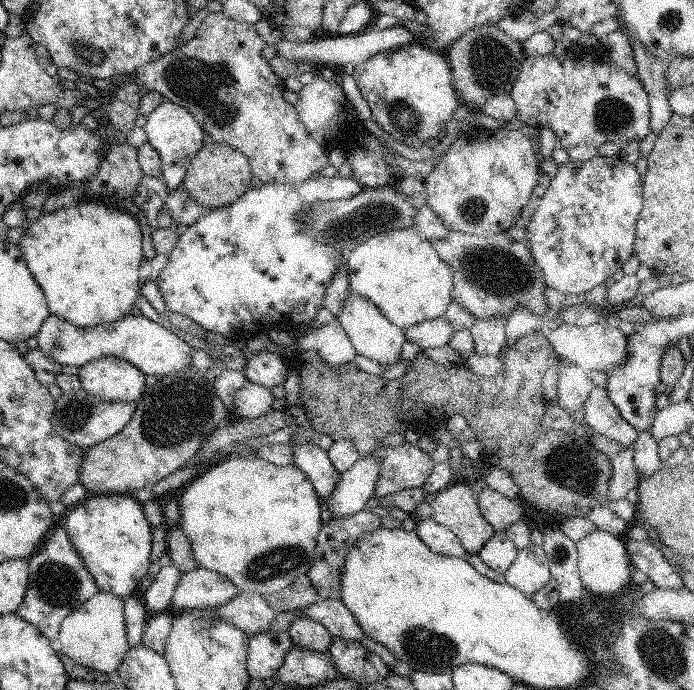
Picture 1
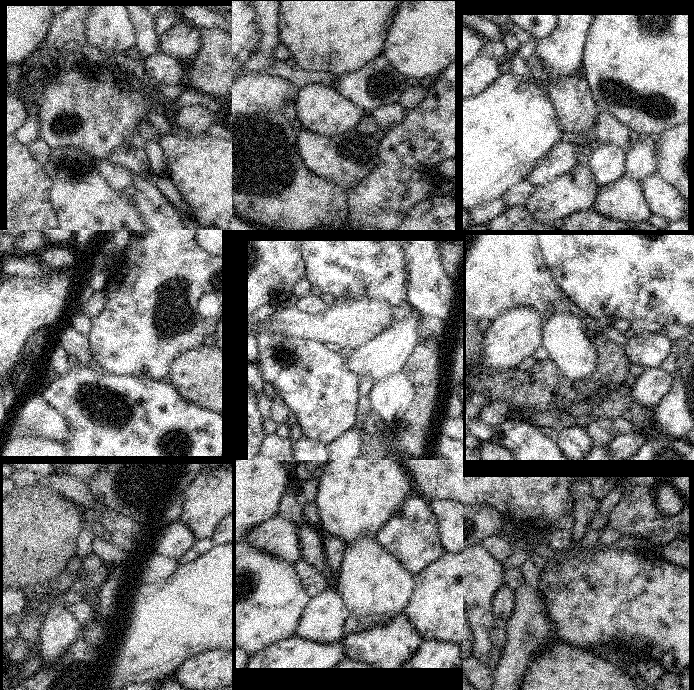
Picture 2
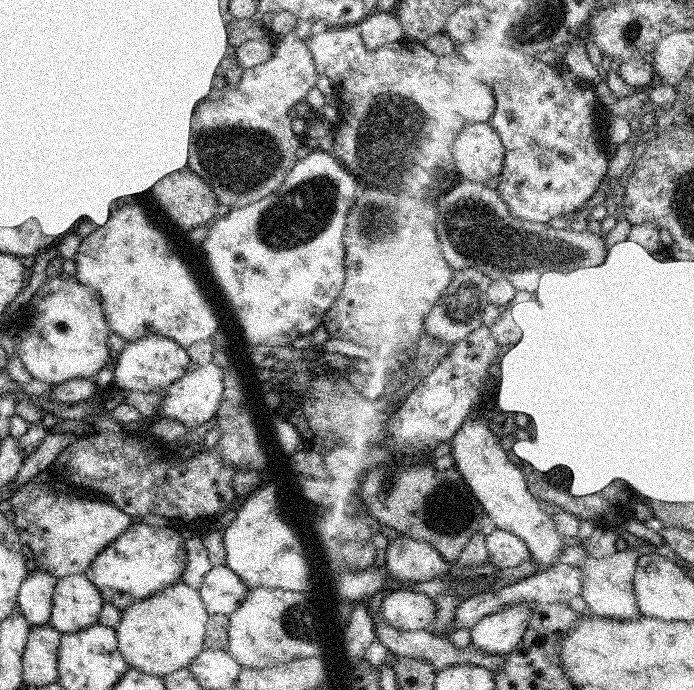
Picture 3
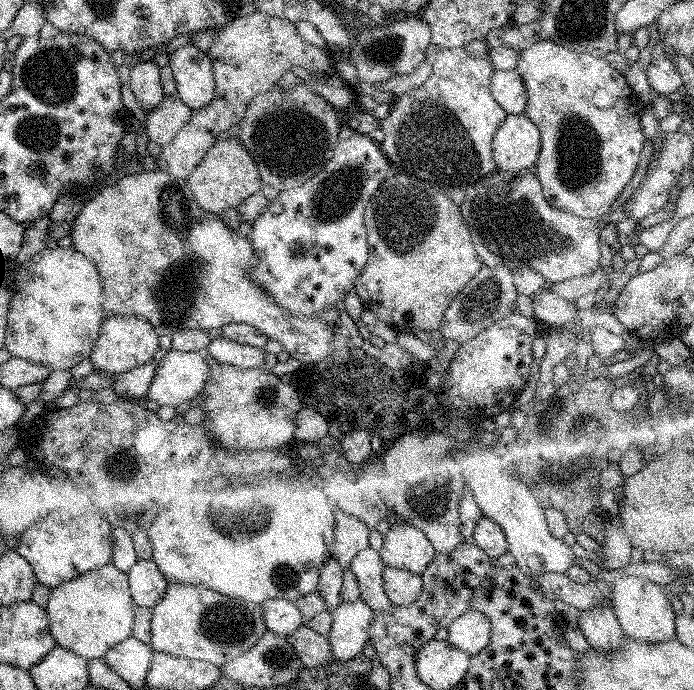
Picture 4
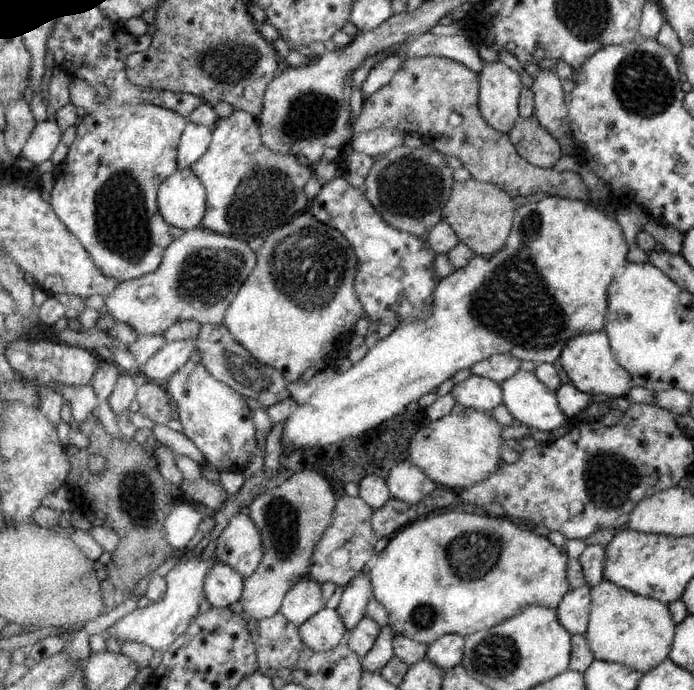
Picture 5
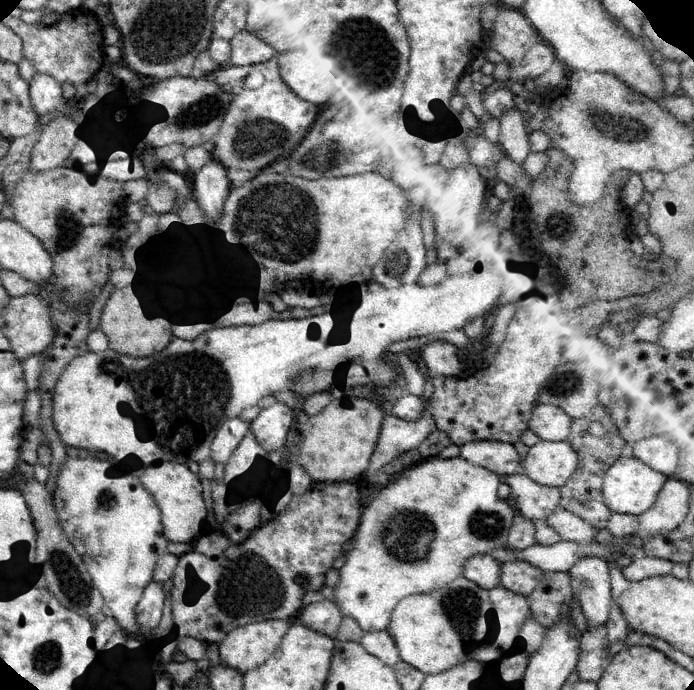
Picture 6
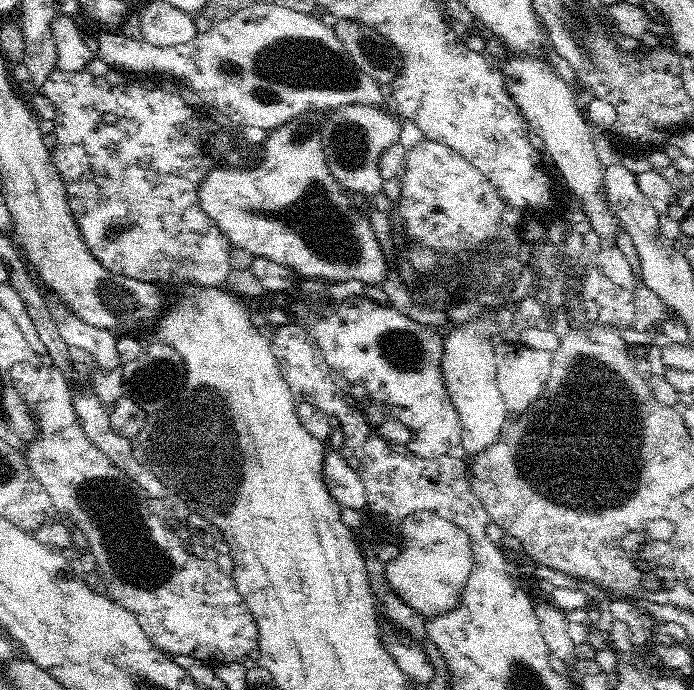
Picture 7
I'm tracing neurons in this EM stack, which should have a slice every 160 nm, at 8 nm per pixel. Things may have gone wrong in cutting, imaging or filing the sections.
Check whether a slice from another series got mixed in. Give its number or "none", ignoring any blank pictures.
7

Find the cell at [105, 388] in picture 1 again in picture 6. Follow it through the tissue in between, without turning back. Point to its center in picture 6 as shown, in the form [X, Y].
[176, 491]

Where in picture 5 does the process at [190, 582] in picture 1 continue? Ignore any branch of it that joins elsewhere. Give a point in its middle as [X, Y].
[576, 610]

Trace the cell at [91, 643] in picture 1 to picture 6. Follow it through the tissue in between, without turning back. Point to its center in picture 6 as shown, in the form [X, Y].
[360, 689]

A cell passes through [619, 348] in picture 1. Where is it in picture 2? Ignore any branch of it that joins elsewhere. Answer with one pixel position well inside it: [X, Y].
[387, 355]

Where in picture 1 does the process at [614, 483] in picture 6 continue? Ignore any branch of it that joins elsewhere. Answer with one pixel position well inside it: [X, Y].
[479, 685]

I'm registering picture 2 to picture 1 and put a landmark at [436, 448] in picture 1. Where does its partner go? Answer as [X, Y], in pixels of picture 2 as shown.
[471, 441]

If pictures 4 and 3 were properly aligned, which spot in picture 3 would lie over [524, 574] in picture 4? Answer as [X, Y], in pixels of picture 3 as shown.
[547, 577]

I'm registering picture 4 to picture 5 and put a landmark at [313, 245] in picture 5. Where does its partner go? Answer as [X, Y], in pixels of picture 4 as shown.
[393, 196]

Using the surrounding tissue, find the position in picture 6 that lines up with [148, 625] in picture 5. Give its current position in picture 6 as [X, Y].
[670, 330]

